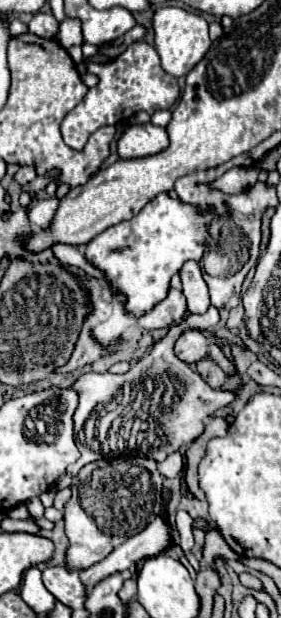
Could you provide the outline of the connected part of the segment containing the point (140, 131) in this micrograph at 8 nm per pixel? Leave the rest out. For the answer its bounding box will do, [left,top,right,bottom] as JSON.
[117,122,167,158]

